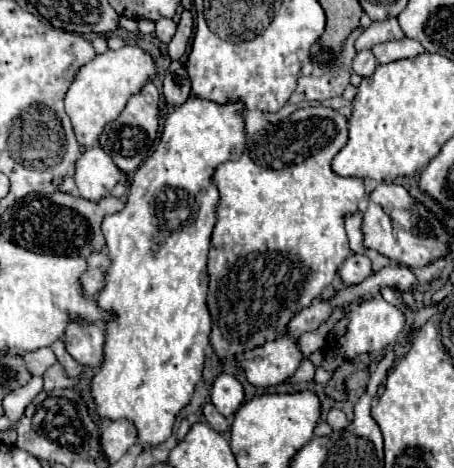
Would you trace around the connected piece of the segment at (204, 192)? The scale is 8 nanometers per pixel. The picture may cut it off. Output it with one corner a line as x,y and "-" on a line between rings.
191,96
175,108
163,126
155,152
139,166
133,176
127,204
121,212
107,216
101,224
107,240
111,270
107,286
97,302
105,310
115,310
115,320
107,322
105,362
91,382
91,394
99,416
119,420
131,418
139,432
139,442
155,446
171,436
177,414
189,402
195,384
201,380
205,348
211,334
207,310
207,258
215,228
219,190
213,184
215,168
229,160
239,160
247,144
243,102
237,98
219,104

